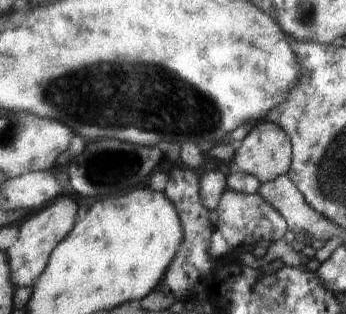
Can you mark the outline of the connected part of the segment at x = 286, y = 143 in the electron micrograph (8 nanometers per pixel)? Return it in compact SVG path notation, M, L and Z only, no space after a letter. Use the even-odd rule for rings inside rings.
M263 119L255 124L240 143L236 144L233 159L240 171L256 177L260 184L276 180L276 177L287 175L291 170L294 160L294 155L291 153L291 139L278 125Z

